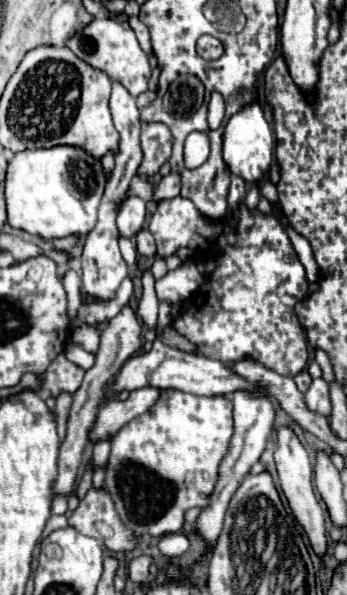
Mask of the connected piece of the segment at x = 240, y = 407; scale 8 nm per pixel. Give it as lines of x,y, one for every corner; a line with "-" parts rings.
235,392
235,396
233,396
235,436
231,440
231,452
227,454
227,460
223,460
223,464
221,464
221,478
219,478
219,484
215,486
213,496
211,496
211,504
207,508
203,508
201,516
197,518
197,530
207,540
207,544
211,548
215,546
215,540
217,540
217,536
221,532
227,504
229,504
235,488
239,486
239,480
243,480
243,476
249,472
249,468
259,460
259,456
265,450
269,432
273,428
273,418
275,418
275,408
273,408
273,402
269,398
243,396
243,392

